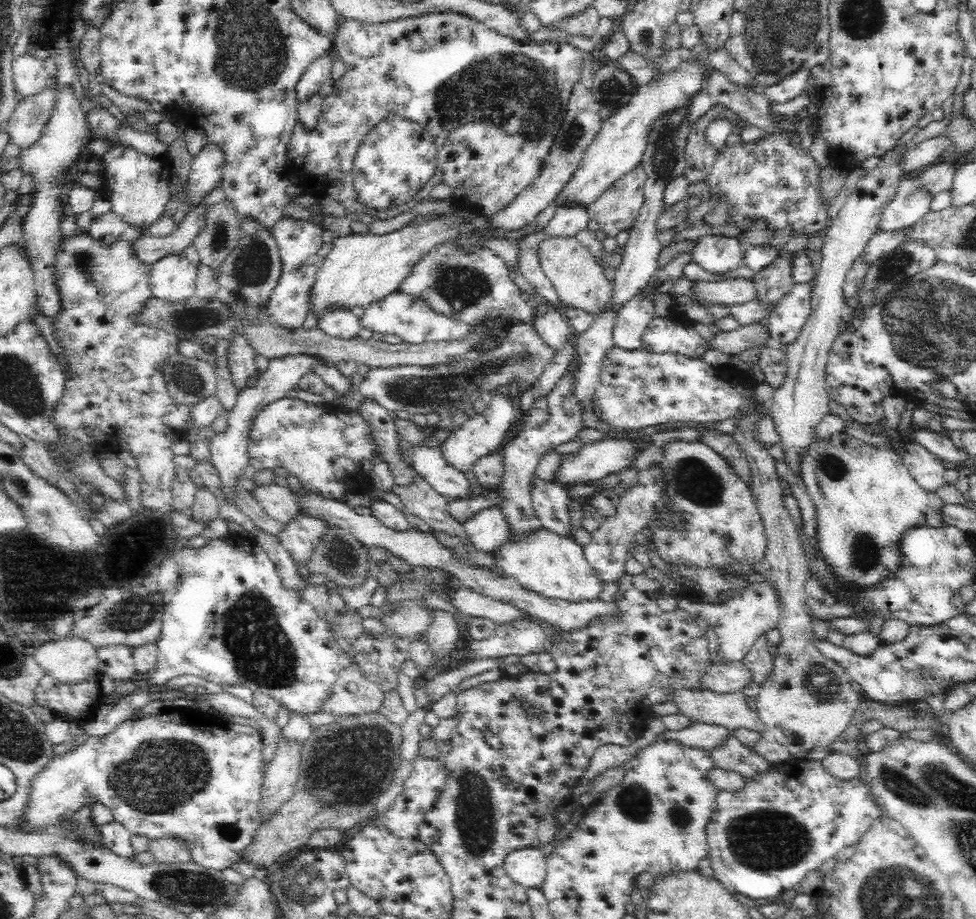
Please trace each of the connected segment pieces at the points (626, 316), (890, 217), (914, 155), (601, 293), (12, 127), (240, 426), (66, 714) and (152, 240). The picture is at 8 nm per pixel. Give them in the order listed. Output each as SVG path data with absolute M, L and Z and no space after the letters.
M641 294L628 302L617 316L614 340L618 348L629 351L640 349L640 340L642 340L646 322L654 316L651 294L646 298L643 298Z
M904 177L894 198L882 209L876 231L896 232L912 226L929 211L932 199L914 179Z
M942 135L918 143L903 156L903 172L907 174L922 166L934 165L940 155L946 152L948 146L950 146L950 141Z
M548 234L536 246L536 257L544 275L554 285L558 298L586 312L600 310L612 296L612 281L605 278L600 261L575 236Z
M44 89L36 96L29 96L14 106L10 119L5 123L9 142L20 148L32 146L40 137L52 110L53 90Z
M304 355L270 359L267 370L260 373L254 386L238 390L234 407L228 413L227 429L222 434L217 434L207 440L211 462L218 472L221 483L221 498L218 499L219 513L222 512L224 504L236 506L236 500L240 498L240 494L246 492L242 484L240 484L240 480L245 474L246 467L249 466L249 455L246 446L250 428L252 428L252 421L256 418L256 414L267 404L286 397L286 392L299 384L301 376L308 372L308 366L310 364L313 366L313 363L317 361L320 360Z
M44 676L37 690L40 706L46 706L55 717L85 725L96 714L101 691L97 679L88 679L73 687L56 687L52 678Z
M197 205L187 213L177 227L166 236L140 236L135 244L135 249L140 260L153 264L165 256L180 255L186 246L190 246L192 238L204 218L207 206Z

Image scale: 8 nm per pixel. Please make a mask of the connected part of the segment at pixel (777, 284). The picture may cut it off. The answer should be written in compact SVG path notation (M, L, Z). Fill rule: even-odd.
M782 253L769 266L757 272L753 278L758 289L757 298L768 302L778 302L792 290L794 281L790 273L790 261Z

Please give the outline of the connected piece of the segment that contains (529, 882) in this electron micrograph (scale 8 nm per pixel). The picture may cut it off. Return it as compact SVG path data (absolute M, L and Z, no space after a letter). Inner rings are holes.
M524 847L518 850L512 850L504 856L503 867L508 873L508 876L521 885L525 889L530 886L540 888L543 885L545 874L547 873L547 855L544 854L541 848Z

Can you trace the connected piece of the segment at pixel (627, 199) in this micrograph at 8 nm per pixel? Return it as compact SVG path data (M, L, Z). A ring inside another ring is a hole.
M638 165L587 206L590 218L596 220L608 237L630 229L640 216L645 201L646 179L646 171Z

